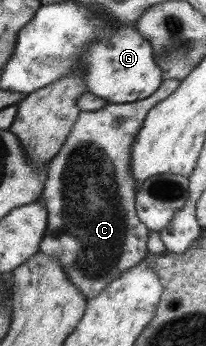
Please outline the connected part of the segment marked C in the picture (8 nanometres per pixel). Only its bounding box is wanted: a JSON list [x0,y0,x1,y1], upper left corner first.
[38,79,179,300]

